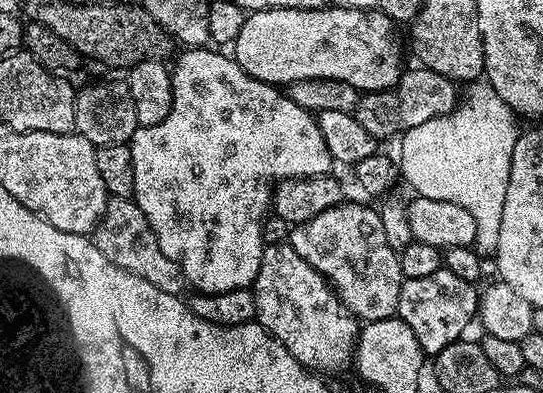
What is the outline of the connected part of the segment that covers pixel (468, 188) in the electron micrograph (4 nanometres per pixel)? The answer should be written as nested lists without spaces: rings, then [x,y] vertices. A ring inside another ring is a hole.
[[[476,83],[469,89],[472,90],[469,91],[468,98],[465,101],[463,98],[456,108],[450,110],[446,115],[442,115],[438,119],[430,119],[430,123],[422,123],[422,127],[403,130],[402,136],[399,138],[399,141],[401,141],[398,173],[402,181],[405,181],[413,189],[411,192],[415,196],[425,197],[426,199],[442,199],[446,203],[458,203],[458,207],[466,207],[466,211],[470,211],[470,215],[474,215],[474,223],[476,224],[475,250],[480,255],[492,255],[495,254],[498,247],[498,227],[502,227],[502,207],[506,203],[506,183],[510,183],[510,159],[514,159],[514,143],[520,138],[522,129],[521,126],[516,126],[516,121],[518,122],[517,114],[513,113],[511,107],[500,98],[498,91],[494,91],[492,85]]]

